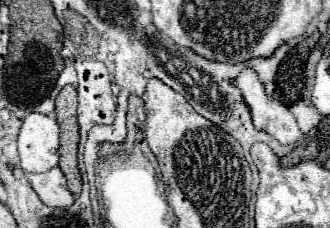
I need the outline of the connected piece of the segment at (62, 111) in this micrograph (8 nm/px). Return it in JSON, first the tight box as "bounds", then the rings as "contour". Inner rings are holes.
{"bounds":[54,86,81,196],"contour":[[[65,86],[55,100],[55,118],[60,126],[59,164],[54,168],[61,168],[61,172],[67,178],[67,188],[77,196],[81,192],[81,174],[77,168],[77,144],[79,144],[79,132],[77,132],[77,90],[73,86]]]}

